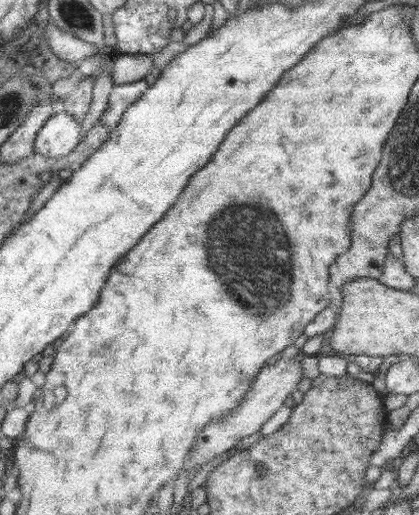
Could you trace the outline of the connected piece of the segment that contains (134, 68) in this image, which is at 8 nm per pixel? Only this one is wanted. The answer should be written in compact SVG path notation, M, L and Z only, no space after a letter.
M113 55L111 68L114 85L126 84L144 79L154 68L152 55Z

